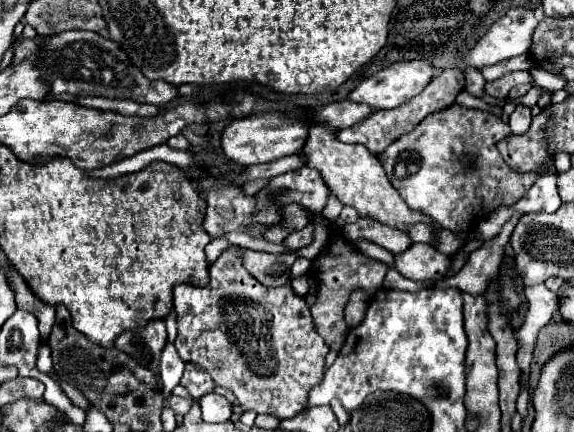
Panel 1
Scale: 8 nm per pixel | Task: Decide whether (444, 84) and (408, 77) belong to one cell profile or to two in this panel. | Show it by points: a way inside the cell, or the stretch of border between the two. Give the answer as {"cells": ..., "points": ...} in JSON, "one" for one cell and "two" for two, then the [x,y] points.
{"cells":"two","points":[[375,109],[389,110],[397,108],[404,102],[408,102],[410,98],[420,94],[436,74]]}

